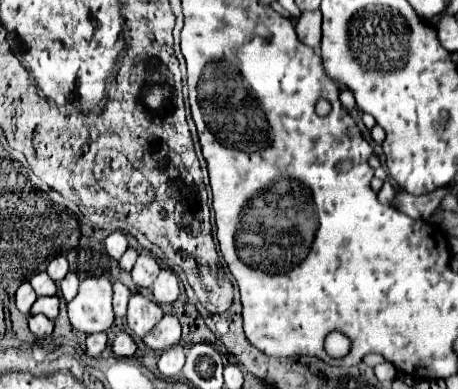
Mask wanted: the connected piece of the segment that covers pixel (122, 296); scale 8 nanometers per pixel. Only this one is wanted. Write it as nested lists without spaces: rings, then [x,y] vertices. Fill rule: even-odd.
[[[116,281],[114,283],[114,313],[116,313],[116,317],[126,317],[128,299],[130,299],[130,289],[124,283]]]

